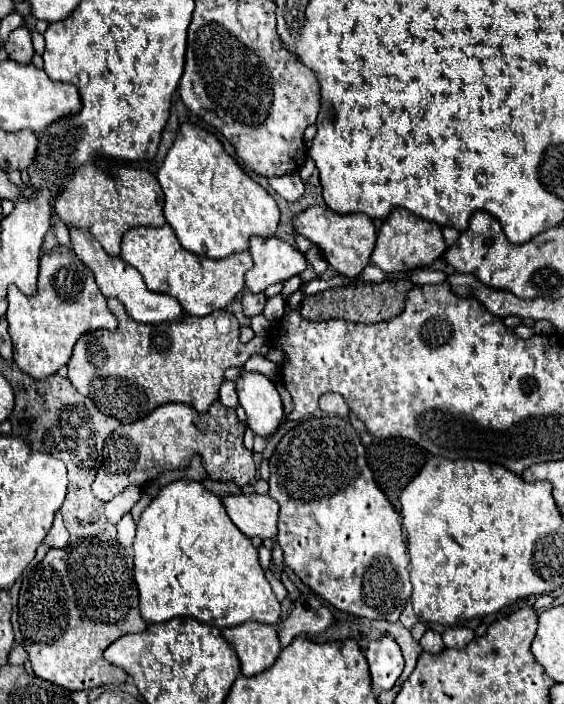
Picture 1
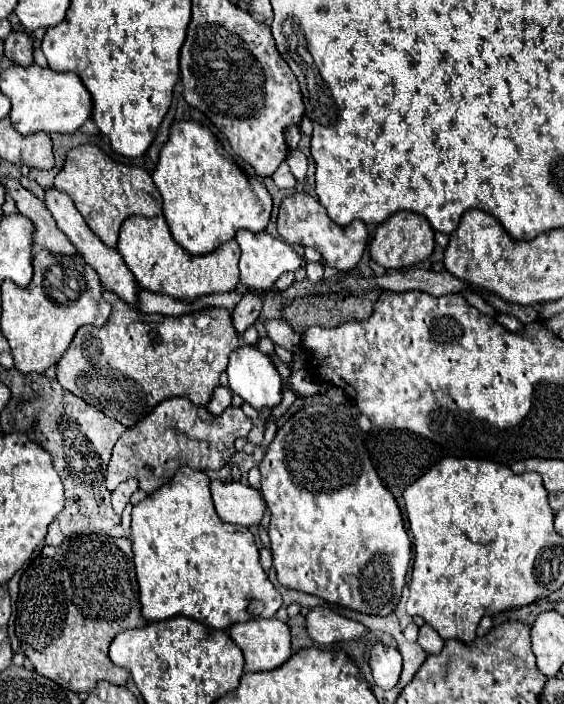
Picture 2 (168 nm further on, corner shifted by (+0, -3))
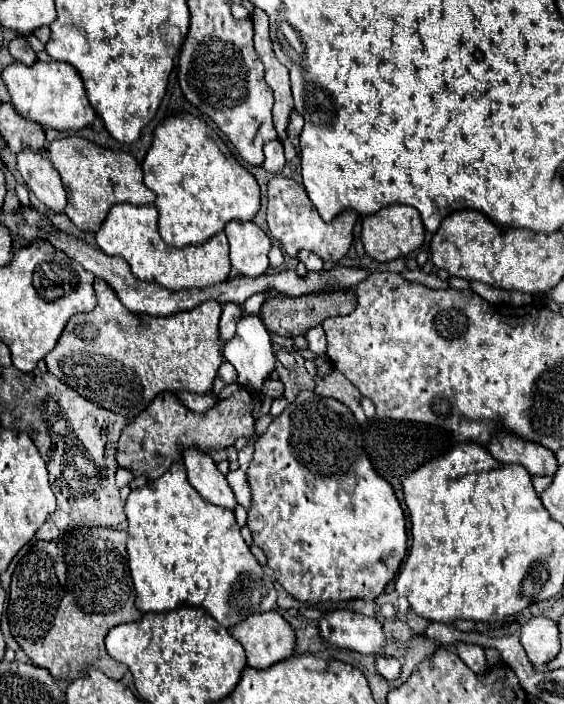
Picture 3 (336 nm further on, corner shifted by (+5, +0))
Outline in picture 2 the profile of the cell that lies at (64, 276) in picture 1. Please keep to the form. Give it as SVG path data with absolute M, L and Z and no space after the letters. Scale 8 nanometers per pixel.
M47 249L33 257L31 283L19 287L9 279L3 281L1 299L1 333L11 345L15 367L23 373L43 373L55 365L81 325L101 327L111 313L111 305L101 297L99 275L79 255L55 255Z

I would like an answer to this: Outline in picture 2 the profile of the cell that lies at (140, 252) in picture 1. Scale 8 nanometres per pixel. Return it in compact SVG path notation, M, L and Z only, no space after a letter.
M129 217L121 225L117 251L125 259L125 265L135 275L137 283L143 289L149 289L153 293L165 293L175 299L187 299L193 301L201 295L211 293L227 293L233 291L239 283L239 245L231 239L215 249L215 253L191 257L181 245L173 241L169 235L169 227L165 223L165 217Z

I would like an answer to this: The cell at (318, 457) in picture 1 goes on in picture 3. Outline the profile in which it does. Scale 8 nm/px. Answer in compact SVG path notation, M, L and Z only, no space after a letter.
M302 390L296 396L296 400L292 404L288 404L286 410L278 418L274 418L272 424L268 426L268 430L256 440L254 460L250 462L250 468L248 468L248 484L252 490L252 508L248 510L248 528L252 532L254 544L264 550L264 554L268 558L268 566L274 570L276 582L280 582L280 586L296 600L318 604L318 602L346 602L346 600L360 598L360 600L372 602L384 592L386 584L396 576L396 572L406 556L408 536L406 536L404 512L394 496L392 486L376 474L376 470L372 468L360 442L362 442L362 432L360 432L360 426L358 426L354 414L342 402L338 402L334 398L324 398L324 396L320 396L316 392L308 392L308 390Z

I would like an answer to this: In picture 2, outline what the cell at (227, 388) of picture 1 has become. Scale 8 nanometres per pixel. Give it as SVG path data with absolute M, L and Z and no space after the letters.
M217 387L215 391L213 391L213 397L211 397L211 401L207 403L207 411L209 413L213 413L213 415L221 415L223 413L223 409L225 407L229 407L231 405L231 389L227 389L227 387Z

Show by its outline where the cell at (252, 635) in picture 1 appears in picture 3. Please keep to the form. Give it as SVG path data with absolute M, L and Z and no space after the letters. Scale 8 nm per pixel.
M278 612L252 614L234 624L230 634L244 646L252 668L268 668L294 654L294 630Z

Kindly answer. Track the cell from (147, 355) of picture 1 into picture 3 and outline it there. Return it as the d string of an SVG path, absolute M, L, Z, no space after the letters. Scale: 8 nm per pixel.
M94 280L94 290L98 296L96 308L88 314L76 314L68 320L56 348L44 358L48 372L52 372L58 380L68 384L78 394L82 394L86 400L94 404L102 404L102 408L126 416L128 420L136 418L160 392L188 390L194 394L206 394L212 390L212 382L224 360L220 332L218 332L222 306L216 300L206 300L194 310L186 310L162 318L162 316L130 312L128 308L118 304L118 296L102 280Z

